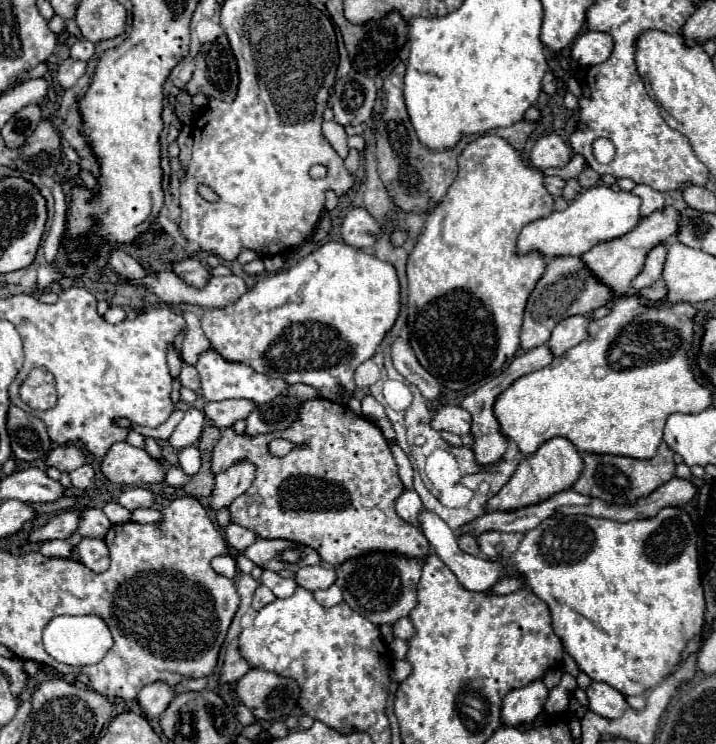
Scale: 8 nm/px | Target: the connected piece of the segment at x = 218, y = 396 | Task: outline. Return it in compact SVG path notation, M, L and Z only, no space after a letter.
M208 349L198 355L196 369L200 373L202 381L202 395L208 401L222 401L222 399L252 399L258 405L268 403L288 391L288 383L280 377L270 377L266 373L256 373L250 365L246 363L236 363L236 361L226 361L222 355L218 355L214 349Z

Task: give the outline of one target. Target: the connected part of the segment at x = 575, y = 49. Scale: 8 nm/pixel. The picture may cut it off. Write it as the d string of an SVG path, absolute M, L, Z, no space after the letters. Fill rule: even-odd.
M586 31L572 45L572 59L580 67L592 67L604 63L614 49L614 41L608 33Z

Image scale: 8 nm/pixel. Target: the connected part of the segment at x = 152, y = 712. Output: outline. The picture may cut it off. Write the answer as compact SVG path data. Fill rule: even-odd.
M156 681L156 683L150 683L146 685L142 691L140 691L140 707L142 711L148 715L148 717L160 717L166 707L172 703L172 699L176 697L174 689L164 683L164 681Z

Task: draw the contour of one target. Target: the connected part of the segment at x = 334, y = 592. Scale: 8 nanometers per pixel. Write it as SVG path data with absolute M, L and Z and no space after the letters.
M330 585L328 589L320 589L320 591L314 591L314 597L320 605L324 607L334 607L342 601L342 591L338 589L338 585Z

